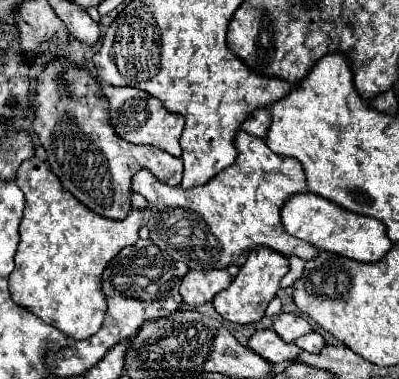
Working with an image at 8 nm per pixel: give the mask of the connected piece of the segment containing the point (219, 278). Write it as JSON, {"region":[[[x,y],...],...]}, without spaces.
{"region":[[[223,269],[223,271],[189,271],[183,281],[181,281],[181,297],[183,303],[197,307],[203,305],[207,301],[213,301],[213,297],[227,289],[231,285],[231,275]]]}

